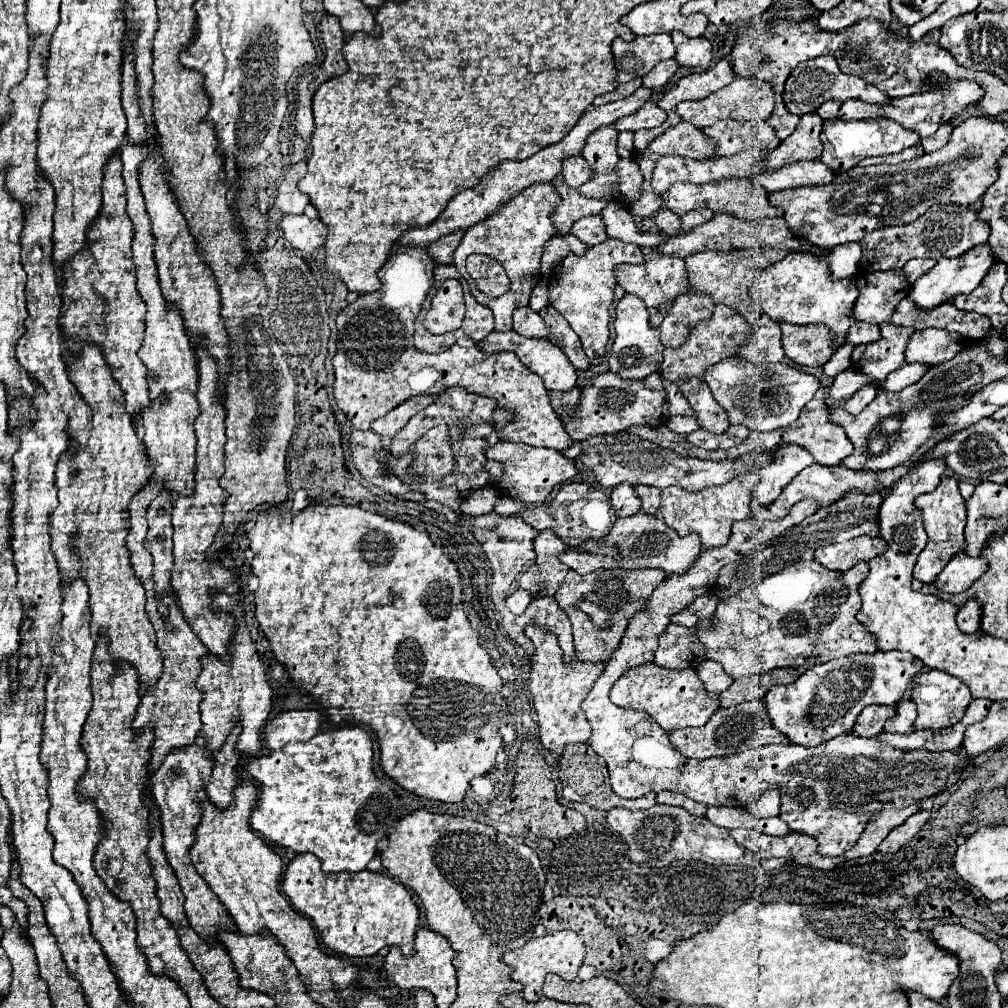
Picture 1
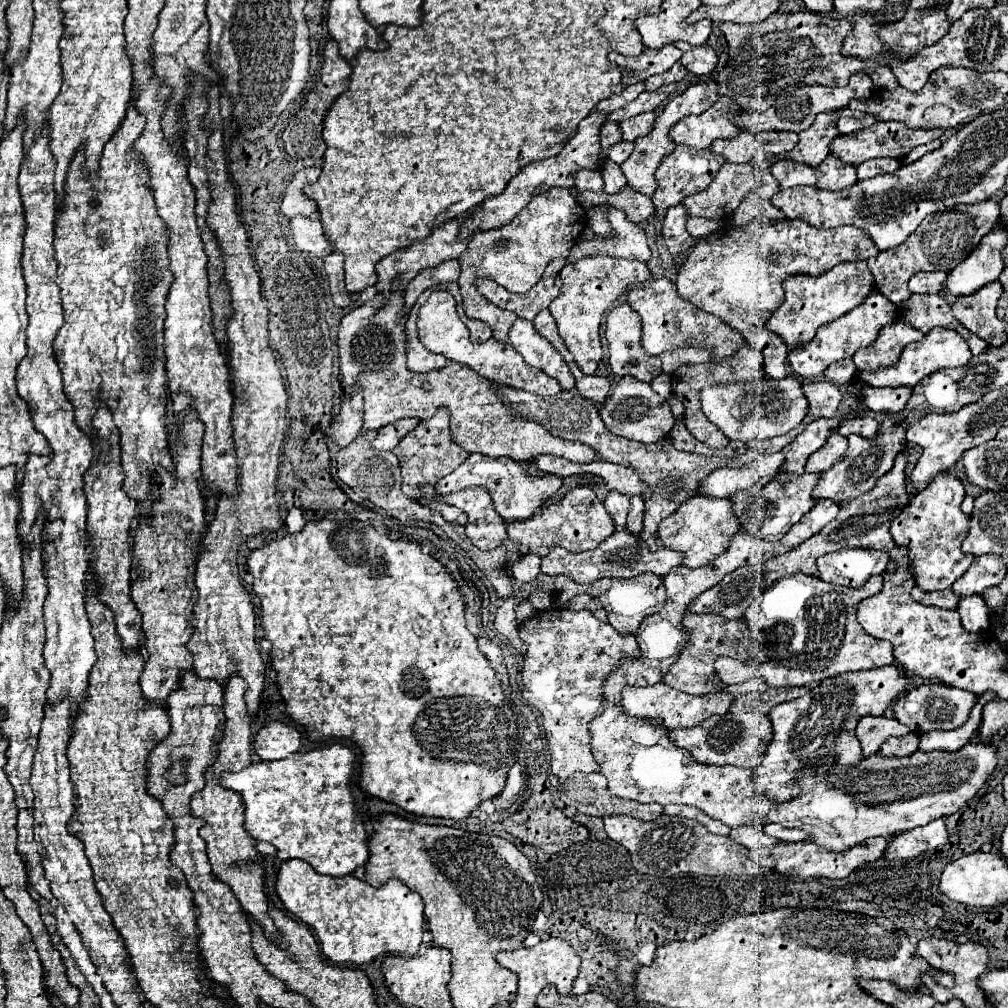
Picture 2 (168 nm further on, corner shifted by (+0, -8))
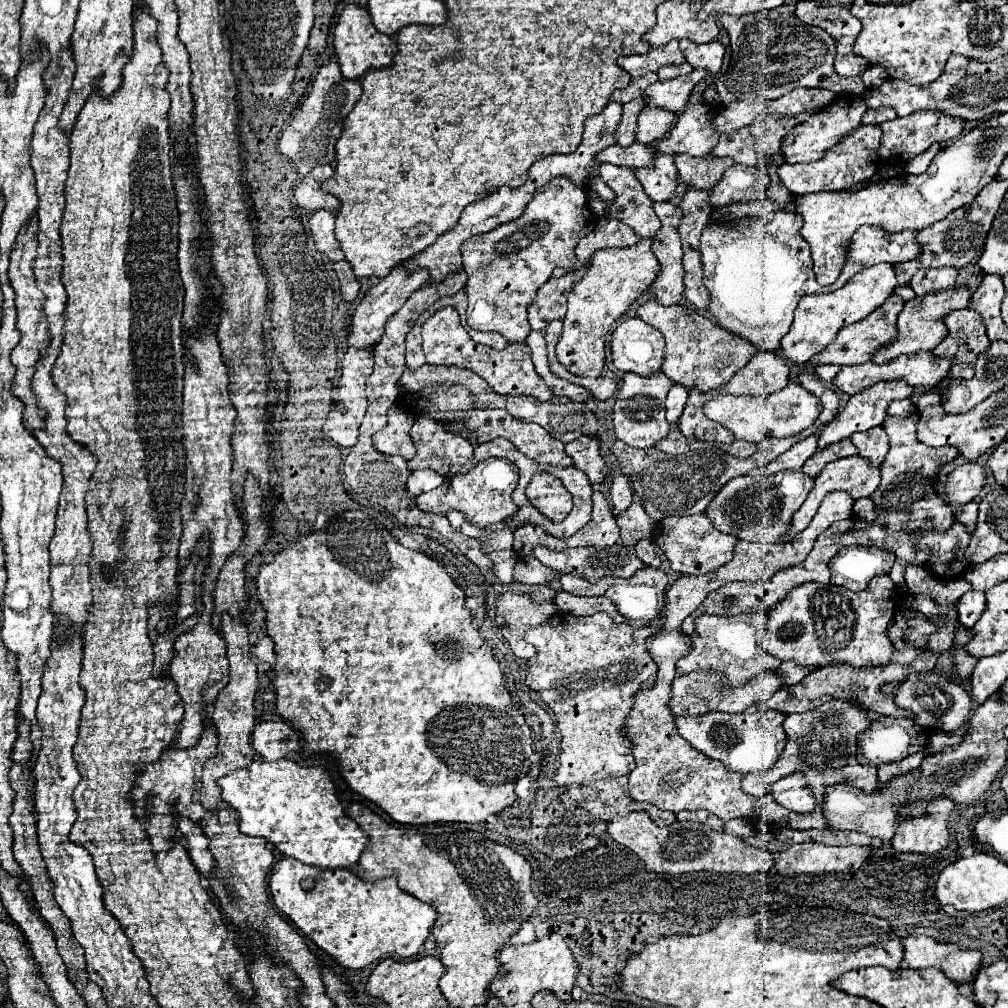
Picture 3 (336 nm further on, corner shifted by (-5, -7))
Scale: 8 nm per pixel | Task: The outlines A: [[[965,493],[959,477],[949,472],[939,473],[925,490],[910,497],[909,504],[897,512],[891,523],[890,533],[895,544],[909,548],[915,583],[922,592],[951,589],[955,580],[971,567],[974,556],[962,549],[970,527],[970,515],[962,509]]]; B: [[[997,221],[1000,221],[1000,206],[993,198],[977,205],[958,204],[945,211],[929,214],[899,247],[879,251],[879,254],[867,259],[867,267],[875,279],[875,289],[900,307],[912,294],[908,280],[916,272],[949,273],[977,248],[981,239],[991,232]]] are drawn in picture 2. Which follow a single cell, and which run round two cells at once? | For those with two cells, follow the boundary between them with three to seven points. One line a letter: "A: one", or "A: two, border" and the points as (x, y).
A: one
B: one

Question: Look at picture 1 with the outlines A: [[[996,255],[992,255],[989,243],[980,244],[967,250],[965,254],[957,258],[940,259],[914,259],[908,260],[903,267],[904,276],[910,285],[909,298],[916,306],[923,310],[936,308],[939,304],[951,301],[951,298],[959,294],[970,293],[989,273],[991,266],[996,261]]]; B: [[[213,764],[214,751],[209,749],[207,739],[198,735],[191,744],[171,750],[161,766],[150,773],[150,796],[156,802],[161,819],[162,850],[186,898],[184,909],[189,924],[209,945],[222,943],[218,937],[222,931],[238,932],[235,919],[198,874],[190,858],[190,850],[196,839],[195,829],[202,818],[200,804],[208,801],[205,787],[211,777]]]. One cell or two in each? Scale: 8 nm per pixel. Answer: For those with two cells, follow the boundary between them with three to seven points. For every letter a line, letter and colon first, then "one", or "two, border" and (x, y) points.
A: two, border (938, 259), (931, 269), (910, 285)
B: one

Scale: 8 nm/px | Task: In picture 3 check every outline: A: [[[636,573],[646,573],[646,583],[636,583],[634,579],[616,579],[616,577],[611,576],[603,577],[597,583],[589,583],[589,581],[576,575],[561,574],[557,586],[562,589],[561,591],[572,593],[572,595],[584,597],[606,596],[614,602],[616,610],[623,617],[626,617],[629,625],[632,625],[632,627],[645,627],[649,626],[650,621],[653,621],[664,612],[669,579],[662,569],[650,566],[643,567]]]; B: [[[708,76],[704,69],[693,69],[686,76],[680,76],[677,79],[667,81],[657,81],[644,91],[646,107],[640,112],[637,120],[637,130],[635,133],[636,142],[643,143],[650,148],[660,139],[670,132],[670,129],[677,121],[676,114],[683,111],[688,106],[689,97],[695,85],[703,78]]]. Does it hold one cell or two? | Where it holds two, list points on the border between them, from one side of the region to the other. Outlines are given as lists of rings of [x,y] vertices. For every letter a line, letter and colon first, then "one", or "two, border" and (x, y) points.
A: one
B: two, border (646, 106), (660, 106), (676, 113)

